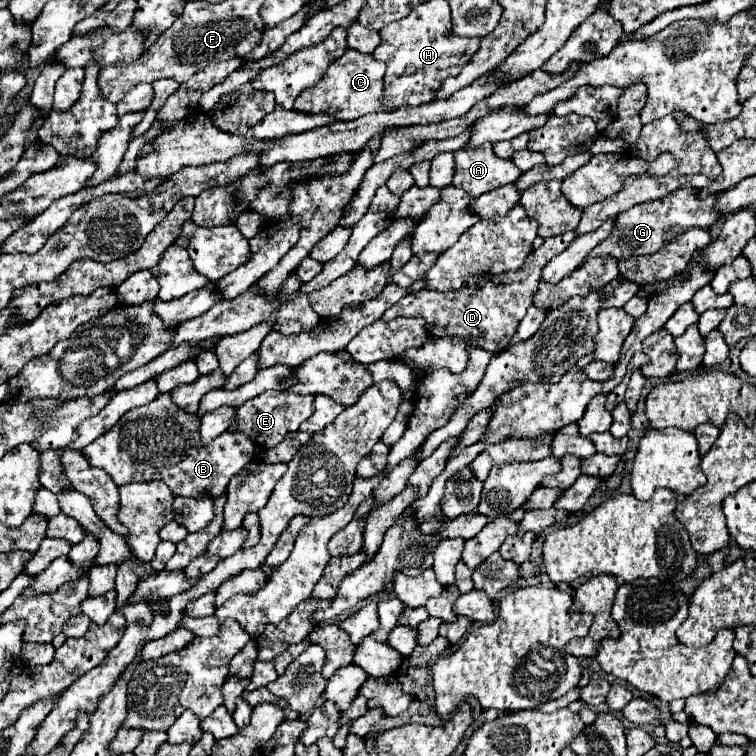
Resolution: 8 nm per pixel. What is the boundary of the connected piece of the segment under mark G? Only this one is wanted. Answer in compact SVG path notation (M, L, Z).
M679 188L673 194L653 200L653 202L643 202L639 206L633 206L631 210L623 212L617 216L613 232L599 242L599 246L595 246L585 260L591 260L595 256L613 256L615 260L627 260L631 256L651 256L655 252L659 252L663 248L663 244L667 244L673 236L689 230L689 228L711 228L717 220L721 220L723 216L717 214L713 210L713 204L717 200L717 196L709 196L709 198L699 198L695 194L697 190L693 188Z

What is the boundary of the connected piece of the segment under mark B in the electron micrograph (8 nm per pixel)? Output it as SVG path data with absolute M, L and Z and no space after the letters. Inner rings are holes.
M159 394L151 404L129 410L107 434L103 434L95 442L91 442L87 446L87 450L83 450L83 454L91 466L103 468L115 480L117 486L123 486L127 482L163 480L169 486L169 490L173 492L173 496L185 496L185 498L201 498L203 494L207 494L209 498L221 496L227 490L231 476L237 474L239 470L243 470L253 460L255 444L243 434L223 432L219 438L213 438L209 444L203 446L197 428L183 428L175 434L175 416L187 416L187 412L183 412L179 406L175 406L175 402L171 400L169 394Z

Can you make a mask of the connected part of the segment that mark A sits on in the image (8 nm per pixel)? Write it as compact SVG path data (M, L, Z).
M491 144L477 150L463 148L455 152L453 184L467 190L471 198L479 198L489 190L511 184L519 178L519 174L521 170L511 160L501 160L495 156Z

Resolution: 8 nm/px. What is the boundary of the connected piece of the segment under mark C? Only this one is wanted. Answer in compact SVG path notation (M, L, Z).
M347 50L343 58L335 60L321 82L313 86L311 90L303 90L299 98L295 100L293 110L303 114L331 114L339 122L357 120L369 112L391 112L395 108L383 106L383 76L385 76L385 64L379 60L373 60L369 54L361 54L357 50Z

